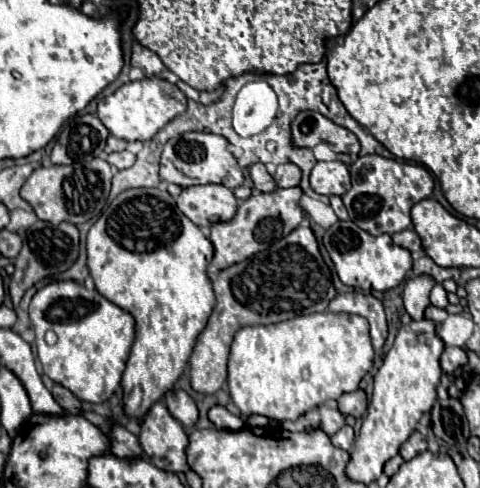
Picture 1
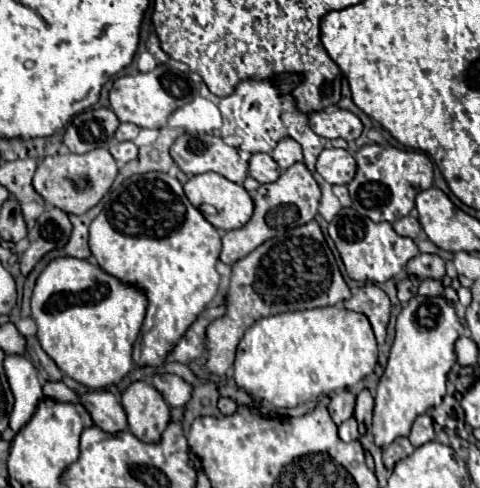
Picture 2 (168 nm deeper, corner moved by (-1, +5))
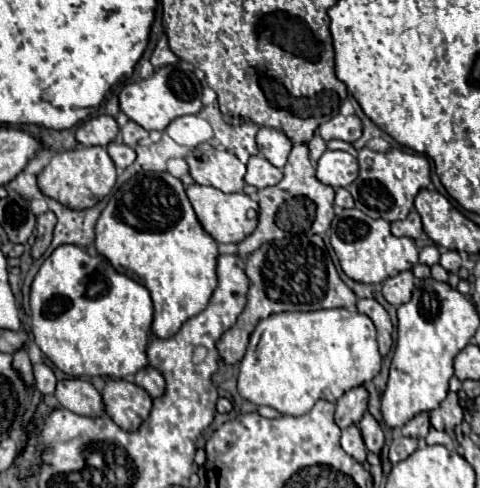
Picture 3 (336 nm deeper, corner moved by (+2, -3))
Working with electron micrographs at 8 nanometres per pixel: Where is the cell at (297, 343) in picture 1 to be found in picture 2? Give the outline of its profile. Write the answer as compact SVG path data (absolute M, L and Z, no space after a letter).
M336 306L312 308L300 312L282 312L260 318L246 330L244 338L238 344L238 350L240 356L236 356L234 362L236 384L244 388L252 398L260 398L276 408L294 408L298 404L318 400L322 394L350 388L364 376L372 374L378 362L378 346L368 318L360 312Z

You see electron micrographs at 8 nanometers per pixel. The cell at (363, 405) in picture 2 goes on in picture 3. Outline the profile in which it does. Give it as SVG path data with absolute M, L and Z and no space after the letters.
M365 412L361 422L359 422L359 430L363 434L367 450L379 454L381 448L383 448L383 428L381 428L381 424L369 412Z

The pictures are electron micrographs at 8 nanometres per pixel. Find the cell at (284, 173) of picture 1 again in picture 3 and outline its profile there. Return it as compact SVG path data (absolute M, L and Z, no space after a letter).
M261 128L259 134L257 134L257 144L259 144L259 150L261 154L277 168L283 168L291 150L293 150L293 142L275 132L275 130L269 130L269 128Z

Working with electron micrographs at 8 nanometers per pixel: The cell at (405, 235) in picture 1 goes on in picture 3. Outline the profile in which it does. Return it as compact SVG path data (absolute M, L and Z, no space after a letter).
M413 210L413 212L409 212L409 216L407 216L405 220L401 220L401 222L393 222L393 224L391 224L391 232L393 232L393 236L397 236L397 238L405 236L405 238L417 240L417 238L421 236L421 232L423 232L419 214Z

